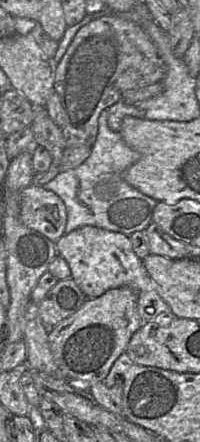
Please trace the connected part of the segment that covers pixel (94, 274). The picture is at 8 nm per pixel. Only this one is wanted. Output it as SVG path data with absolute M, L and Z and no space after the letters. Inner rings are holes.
M83 226L73 230L68 234L64 234L56 243L57 255L65 259L71 270L71 279L83 292L87 299L95 299L103 295L110 289L127 286L134 290L137 294L138 313L142 321L142 325L148 323L157 323L158 319L170 318L172 322L174 314L171 312L169 306L159 295L155 284L150 278L142 260L137 257L132 249L129 236L119 232L108 231L103 228L94 226Z

